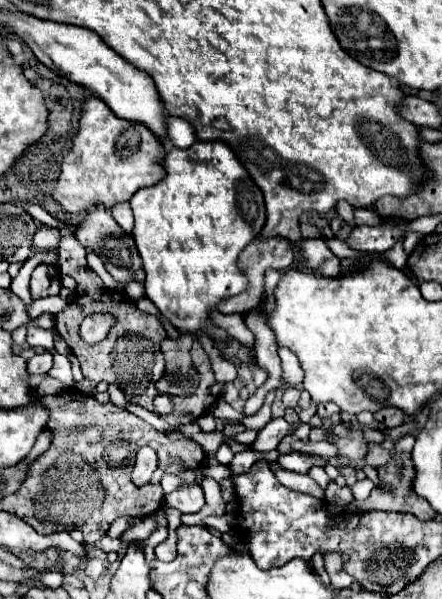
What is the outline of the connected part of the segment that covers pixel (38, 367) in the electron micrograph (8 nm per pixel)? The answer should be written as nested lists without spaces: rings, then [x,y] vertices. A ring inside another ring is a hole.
[[[44,351],[42,355],[36,355],[36,359],[28,361],[28,371],[30,375],[46,375],[52,367],[52,353]]]

